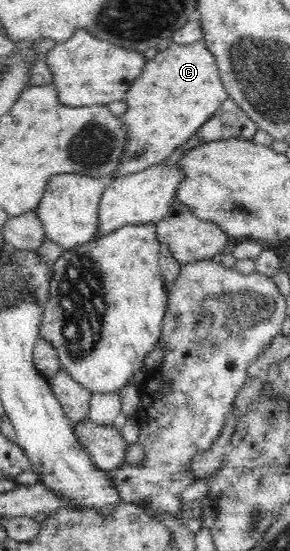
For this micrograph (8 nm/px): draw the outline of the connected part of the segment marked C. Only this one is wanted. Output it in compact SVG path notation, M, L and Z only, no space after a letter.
M200 39L185 45L173 42L165 50L159 51L153 59L146 61L143 71L139 73L139 77L134 79L133 83L130 83L129 91L125 93L123 101L127 103L128 108L120 117L127 130L129 142L124 155L121 156L121 163L117 165L110 180L161 164L174 151L187 143L197 133L197 129L205 121L211 119L211 115L221 107L221 103L227 98L229 98L229 94L219 76L215 56L205 46L205 40Z

